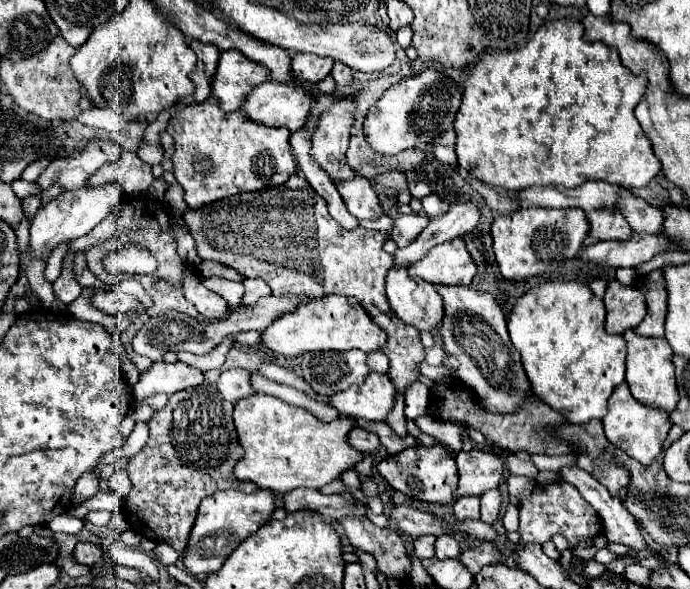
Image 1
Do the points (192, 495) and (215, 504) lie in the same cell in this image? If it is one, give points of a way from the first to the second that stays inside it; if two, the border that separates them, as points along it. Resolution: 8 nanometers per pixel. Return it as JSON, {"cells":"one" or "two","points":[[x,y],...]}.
{"cells":"two","points":[[180,555],[182,551],[185,551],[190,531],[195,523],[199,504],[203,501],[203,498],[223,490],[253,493],[258,489]]}

